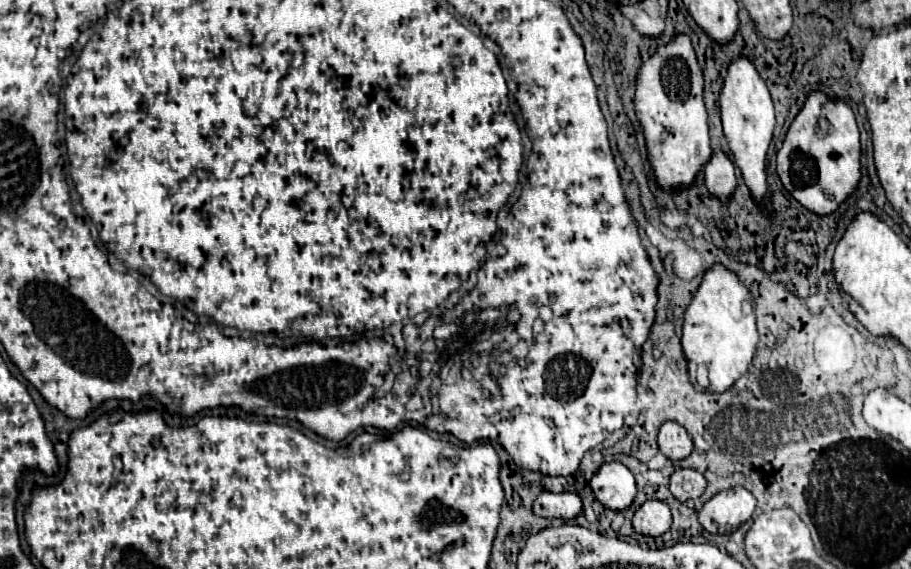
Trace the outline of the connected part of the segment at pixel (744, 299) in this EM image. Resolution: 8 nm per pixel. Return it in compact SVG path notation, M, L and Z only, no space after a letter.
M715 263L705 275L693 295L683 321L683 353L689 361L689 371L695 375L699 363L709 365L709 389L727 391L749 367L759 335L755 327L753 295L739 279L739 275L721 263Z

